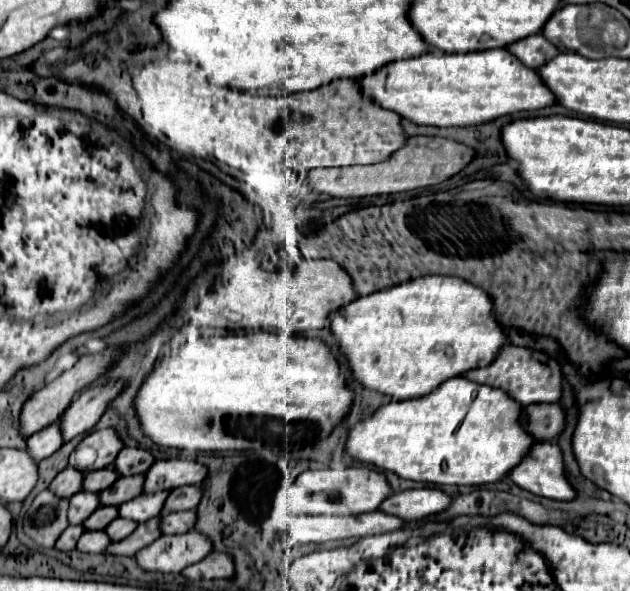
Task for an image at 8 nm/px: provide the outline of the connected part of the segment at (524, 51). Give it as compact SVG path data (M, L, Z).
M532 34L524 40L516 40L514 44L508 44L506 50L528 68L536 68L536 64L544 64L544 60L550 60L558 54L558 50L548 40L544 40L542 34Z

